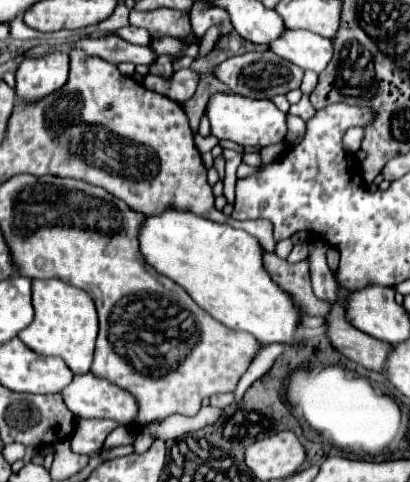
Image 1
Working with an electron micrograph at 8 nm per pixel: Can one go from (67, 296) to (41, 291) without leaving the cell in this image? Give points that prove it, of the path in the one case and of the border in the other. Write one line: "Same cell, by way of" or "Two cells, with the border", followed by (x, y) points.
Same cell, by way of (61, 299)

